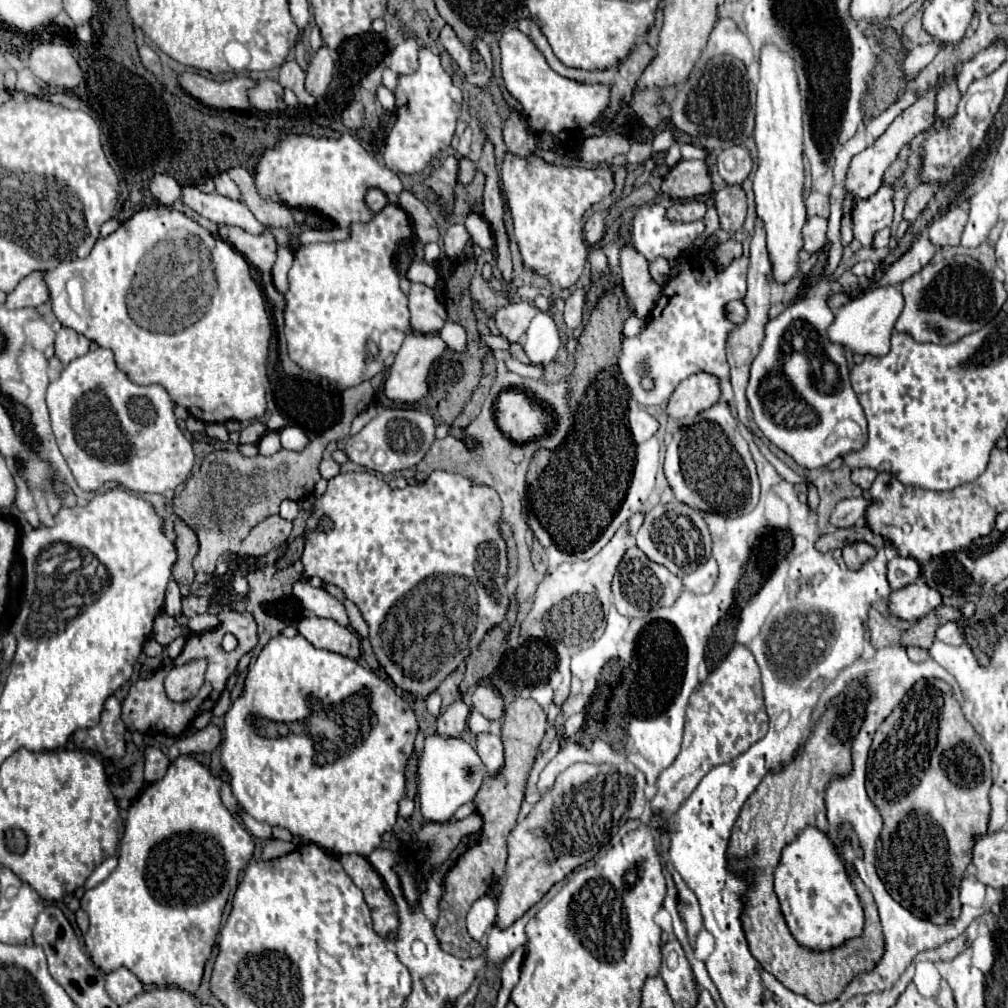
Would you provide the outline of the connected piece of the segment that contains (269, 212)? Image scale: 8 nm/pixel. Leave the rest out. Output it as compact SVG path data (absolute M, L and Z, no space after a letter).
M236 166L234 172L228 172L230 178L236 182L236 186L242 192L242 202L250 208L250 212L266 226L270 228L288 228L294 230L298 224L294 222L294 216L290 212L290 208L286 204L280 202L266 202L264 198L260 198L260 194L256 192L256 186L252 182L250 172L246 172L244 168Z

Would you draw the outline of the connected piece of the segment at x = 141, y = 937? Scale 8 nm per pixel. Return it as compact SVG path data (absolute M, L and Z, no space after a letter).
M180 756L170 764L166 776L150 784L128 808L118 868L102 884L86 890L80 900L82 910L90 918L90 928L84 934L86 950L104 972L124 966L148 986L178 986L184 992L198 990L206 958L220 930L228 894L236 888L238 874L254 852L252 834L222 804L220 786L222 782L206 766L190 756Z

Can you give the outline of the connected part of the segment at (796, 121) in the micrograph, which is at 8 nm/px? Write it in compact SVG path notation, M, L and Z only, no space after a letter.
M766 44L760 52L760 72L756 84L756 128L754 142L758 152L758 162L754 170L754 194L756 194L756 212L766 226L768 252L772 262L772 272L776 282L788 282L798 272L798 252L802 250L802 226L806 222L806 206L802 196L804 186L804 162L802 162L802 106L800 106L800 88L794 72L794 58L778 48L776 44Z

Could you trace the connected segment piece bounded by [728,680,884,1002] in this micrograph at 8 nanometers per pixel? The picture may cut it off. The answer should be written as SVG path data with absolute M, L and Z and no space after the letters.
M854 680L846 686L846 690L836 696L828 706L828 710L820 716L820 720L814 726L814 732L808 736L806 744L794 754L794 758L790 762L786 762L780 770L770 770L764 780L760 782L760 786L754 790L754 794L746 800L746 804L740 810L740 816L732 828L732 836L730 836L730 846L728 846L728 866L734 874L744 874L746 870L752 872L752 882L750 888L744 896L744 912L742 912L742 928L748 940L748 948L752 952L752 956L762 964L762 968L770 974L774 974L776 978L780 978L780 982L784 982L784 986L788 986L792 992L796 994L804 994L806 998L812 998L812 1002L830 1002L836 1000L844 986L860 972L864 970L872 970L872 966L876 966L876 962L880 960L880 954L884 952L884 936L882 936L882 926L880 926L880 918L878 918L878 910L876 910L876 902L870 894L870 890L864 886L864 882L860 880L860 876L854 870L854 864L844 860L844 866L848 870L850 880L854 882L854 888L858 892L858 898L862 902L864 908L864 932L848 942L844 942L838 948L830 948L826 952L812 952L804 946L800 946L792 932L786 926L786 920L780 912L780 904L778 898L774 894L772 882L774 882L774 868L780 862L780 852L782 848L796 840L796 836L806 828L806 826L816 826L822 832L830 832L828 820L826 820L826 806L824 806L824 792L826 786L838 778L838 776L848 776L852 772L852 740L858 734L862 720L864 720L864 702L868 700L868 688L864 680Z

